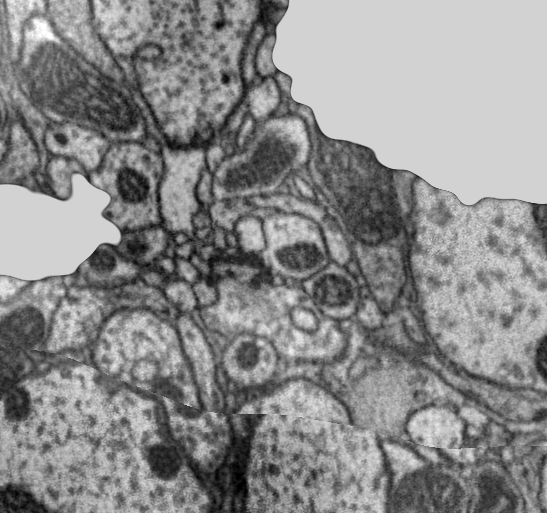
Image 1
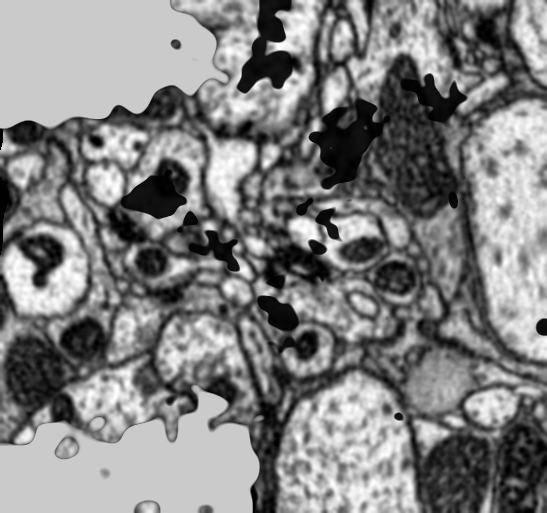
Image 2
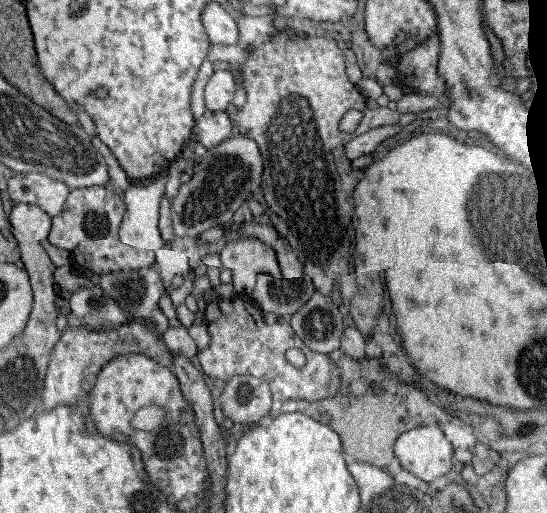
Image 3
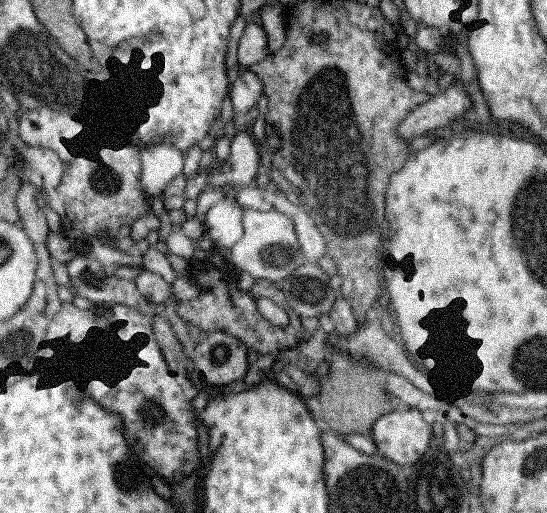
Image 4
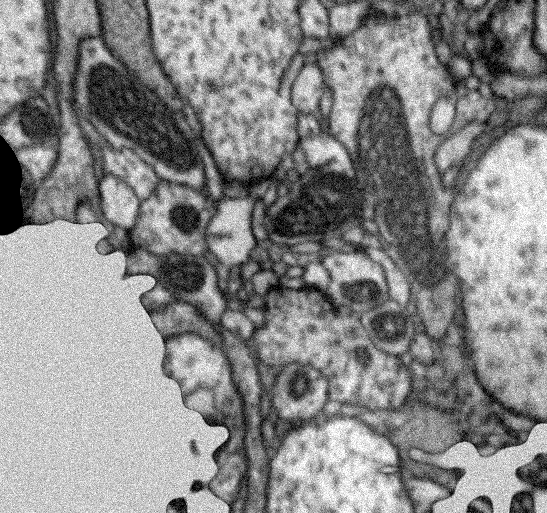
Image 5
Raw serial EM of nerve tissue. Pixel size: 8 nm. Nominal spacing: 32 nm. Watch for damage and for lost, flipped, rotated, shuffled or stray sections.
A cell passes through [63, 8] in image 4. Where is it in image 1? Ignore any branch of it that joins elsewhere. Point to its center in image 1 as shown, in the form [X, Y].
[69, 2]

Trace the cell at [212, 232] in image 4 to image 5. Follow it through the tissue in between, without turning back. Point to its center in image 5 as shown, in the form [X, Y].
[316, 276]

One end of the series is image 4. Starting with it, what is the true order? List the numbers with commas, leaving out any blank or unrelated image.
4, 2, 1, 3, 5

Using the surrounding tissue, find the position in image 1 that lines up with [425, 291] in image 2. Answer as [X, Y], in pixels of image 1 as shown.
[364, 306]

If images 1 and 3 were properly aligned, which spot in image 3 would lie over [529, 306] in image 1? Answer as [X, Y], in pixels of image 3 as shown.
[505, 317]

